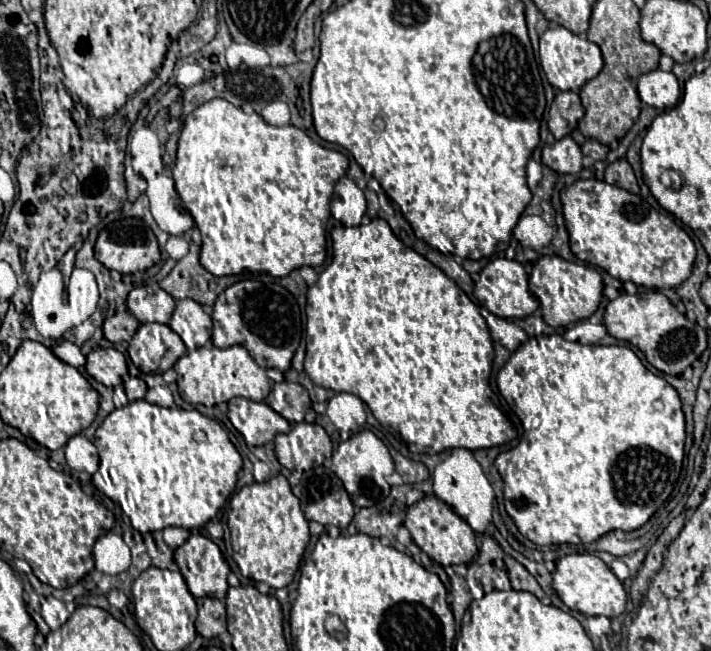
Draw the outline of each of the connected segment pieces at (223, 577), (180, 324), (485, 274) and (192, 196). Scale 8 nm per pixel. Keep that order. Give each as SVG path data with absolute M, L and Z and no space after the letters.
M191 534L191 538L175 550L175 562L195 598L225 598L229 588L229 564L217 544L213 544L207 536Z
M191 298L179 300L169 320L169 328L181 336L187 350L205 346L211 340L211 316L203 312L201 304Z
M495 258L481 270L473 294L483 308L487 308L491 314L499 318L525 318L533 314L539 306L539 302L529 294L529 280L523 266L517 260L507 260L507 258Z
M223 98L195 108L183 122L173 168L175 188L201 232L201 264L213 276L267 272L287 276L301 266L321 266L325 260L325 222L335 182L347 172L349 160L337 150L313 142L303 130L271 126L259 114L245 114Z

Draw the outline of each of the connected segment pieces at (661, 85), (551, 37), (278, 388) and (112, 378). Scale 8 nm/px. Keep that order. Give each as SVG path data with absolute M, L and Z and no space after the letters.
M653 70L639 76L637 92L647 106L653 106L659 110L673 108L681 98L681 88L675 74L663 72L663 70Z
M563 26L549 28L539 38L539 58L541 58L541 66L549 84L559 90L579 90L585 82L595 78L603 68L599 46L589 40L581 40L577 34L573 34L571 30Z
M281 382L281 384L273 386L273 390L267 398L267 404L277 414L281 414L285 420L289 420L291 424L299 424L299 422L303 422L305 412L311 406L311 400L309 400L307 390L301 384Z
M97 348L87 356L87 372L101 384L113 388L127 376L127 360L115 348Z

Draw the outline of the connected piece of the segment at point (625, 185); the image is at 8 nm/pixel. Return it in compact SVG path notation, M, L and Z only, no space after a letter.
M615 160L607 166L605 170L605 182L607 184L615 184L627 192L633 192L637 194L639 192L639 186L637 186L637 180L635 180L635 174L629 166L627 160Z

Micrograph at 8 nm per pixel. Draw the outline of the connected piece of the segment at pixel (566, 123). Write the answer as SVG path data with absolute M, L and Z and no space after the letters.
M557 92L549 110L549 130L559 140L575 130L575 122L583 118L585 110L575 92Z

